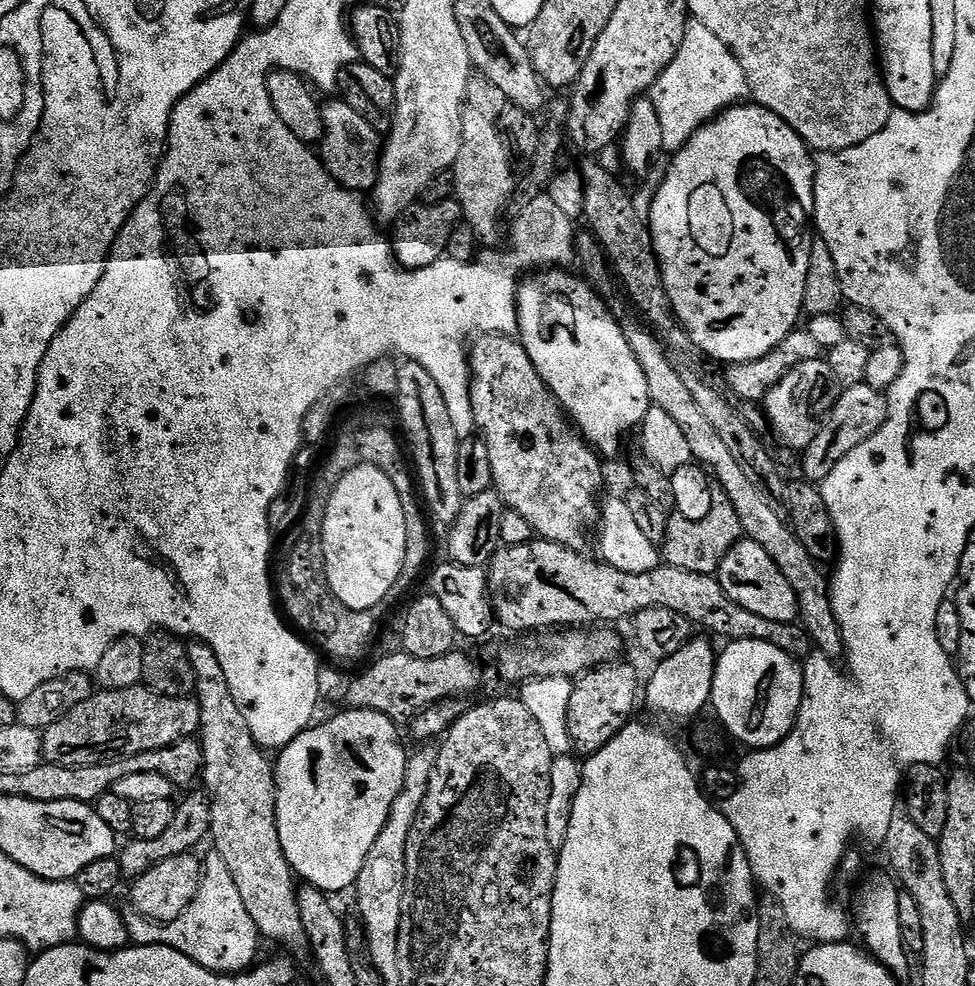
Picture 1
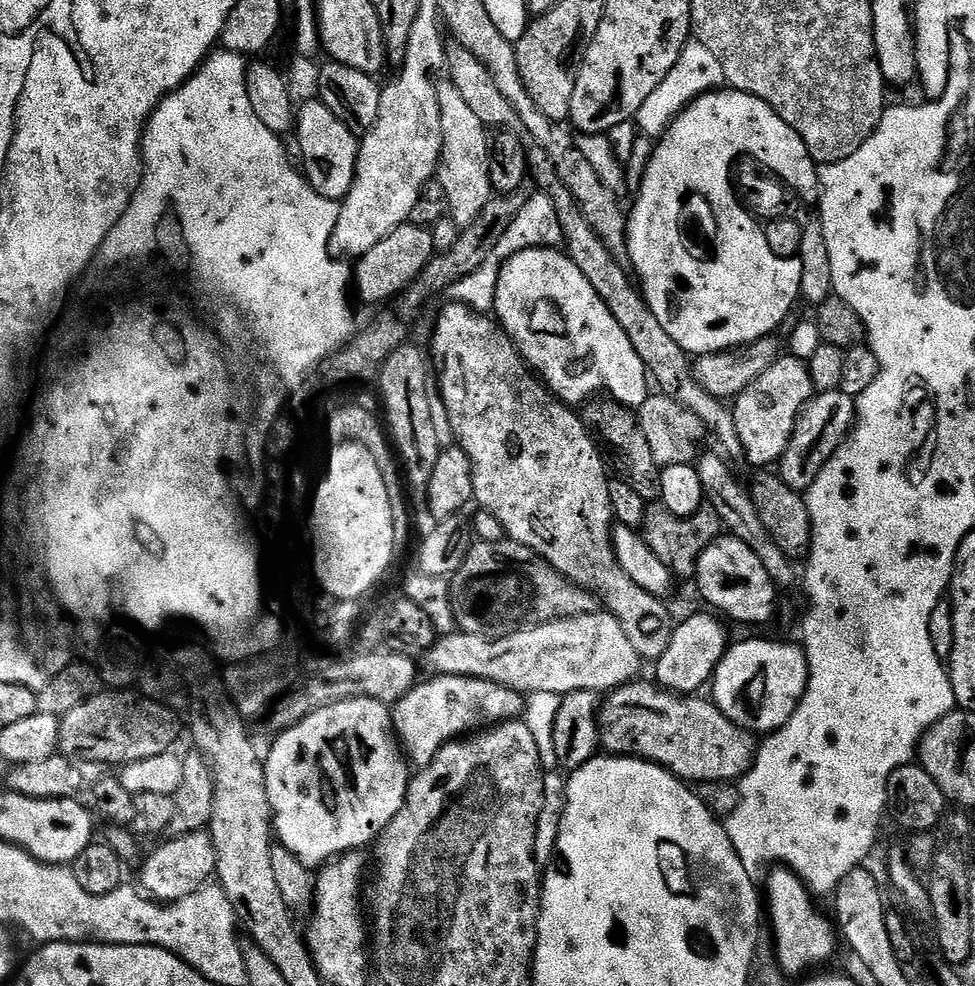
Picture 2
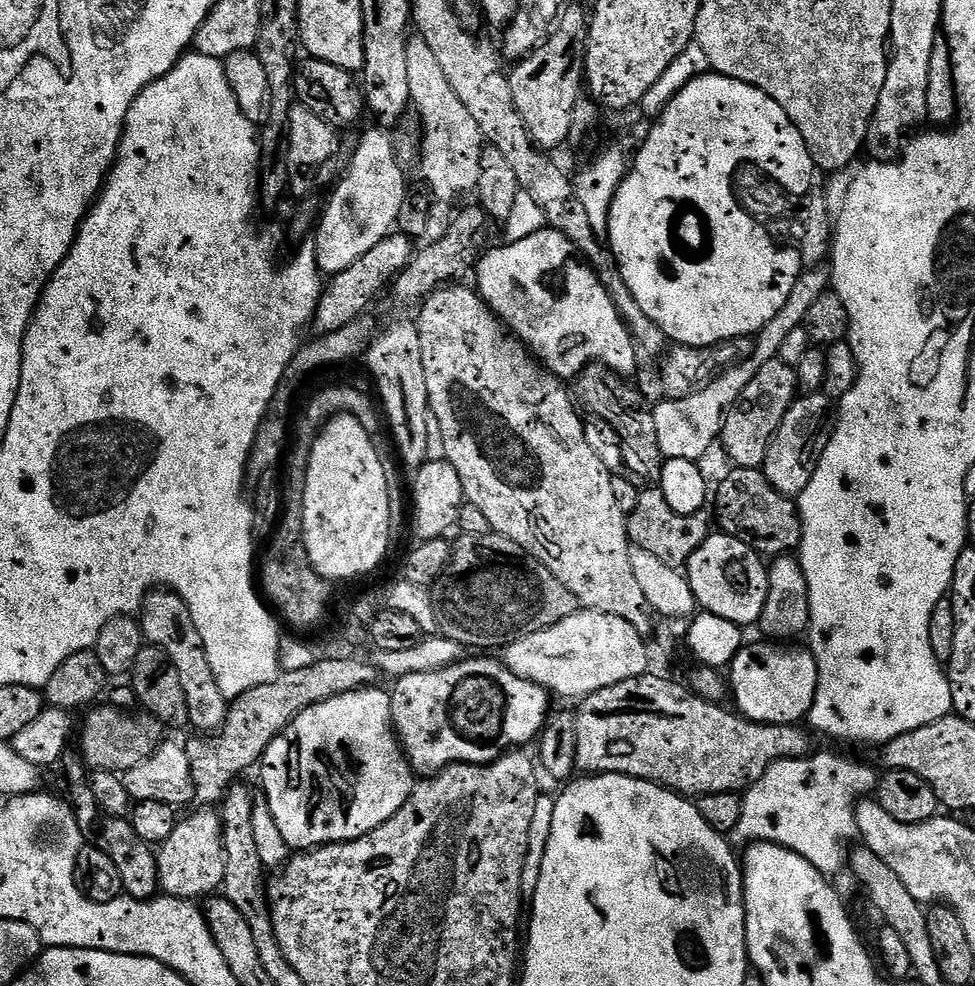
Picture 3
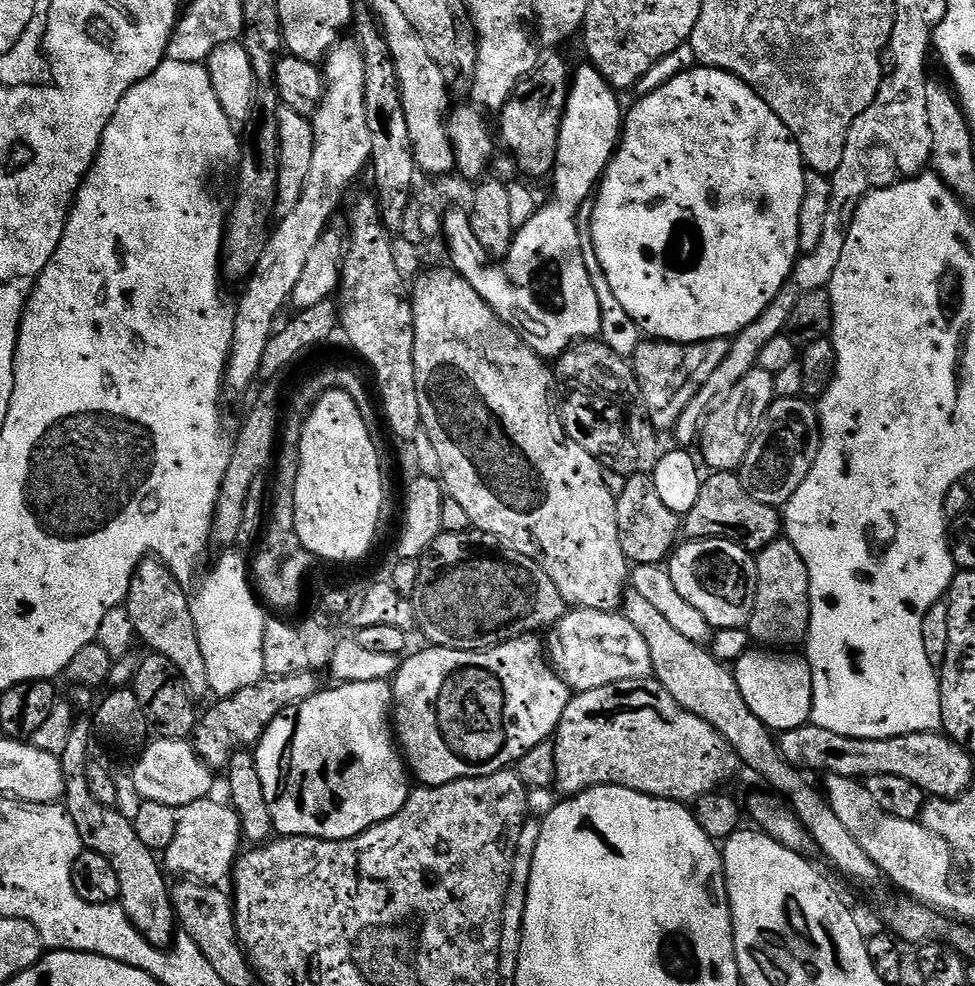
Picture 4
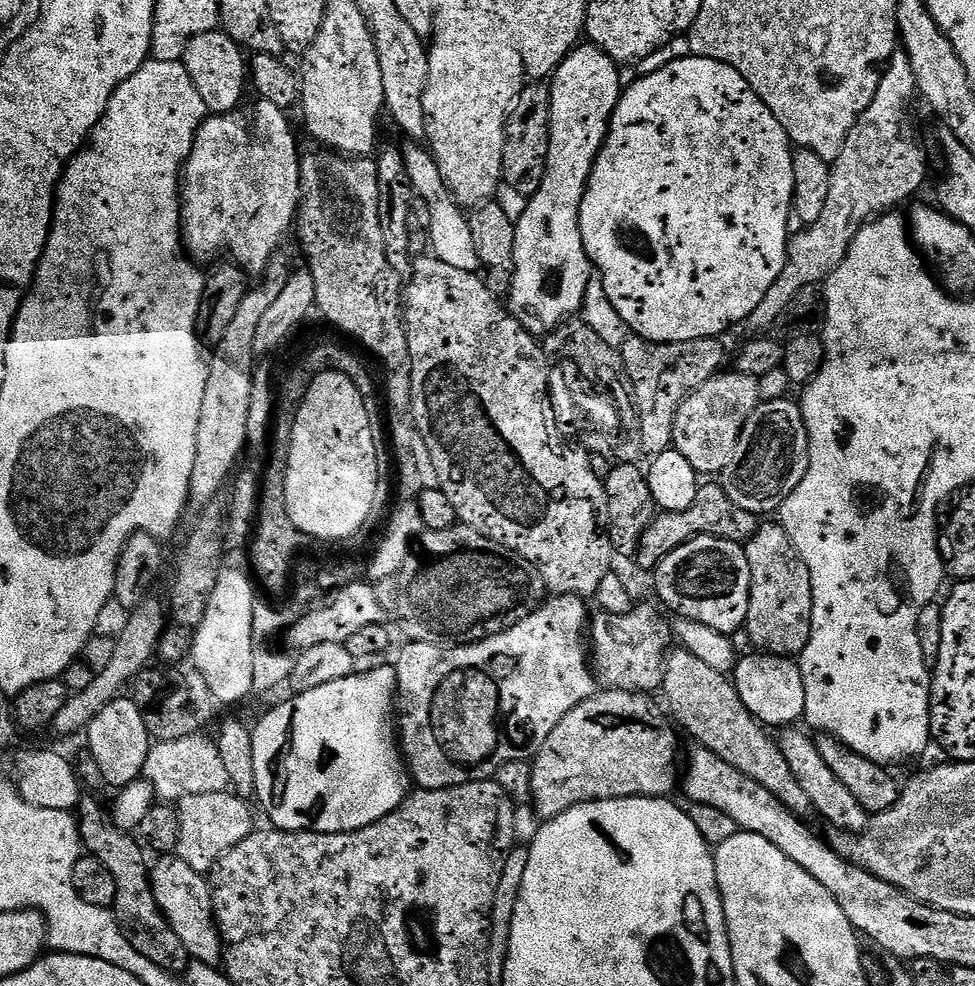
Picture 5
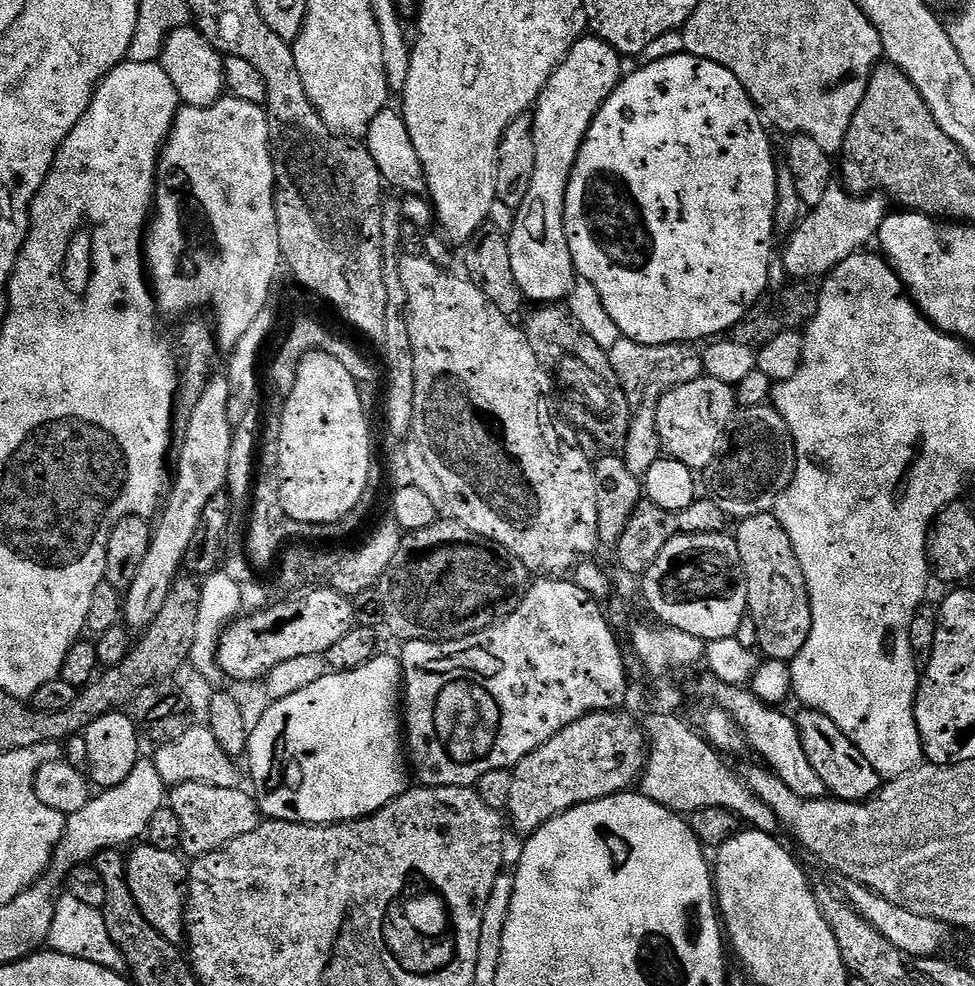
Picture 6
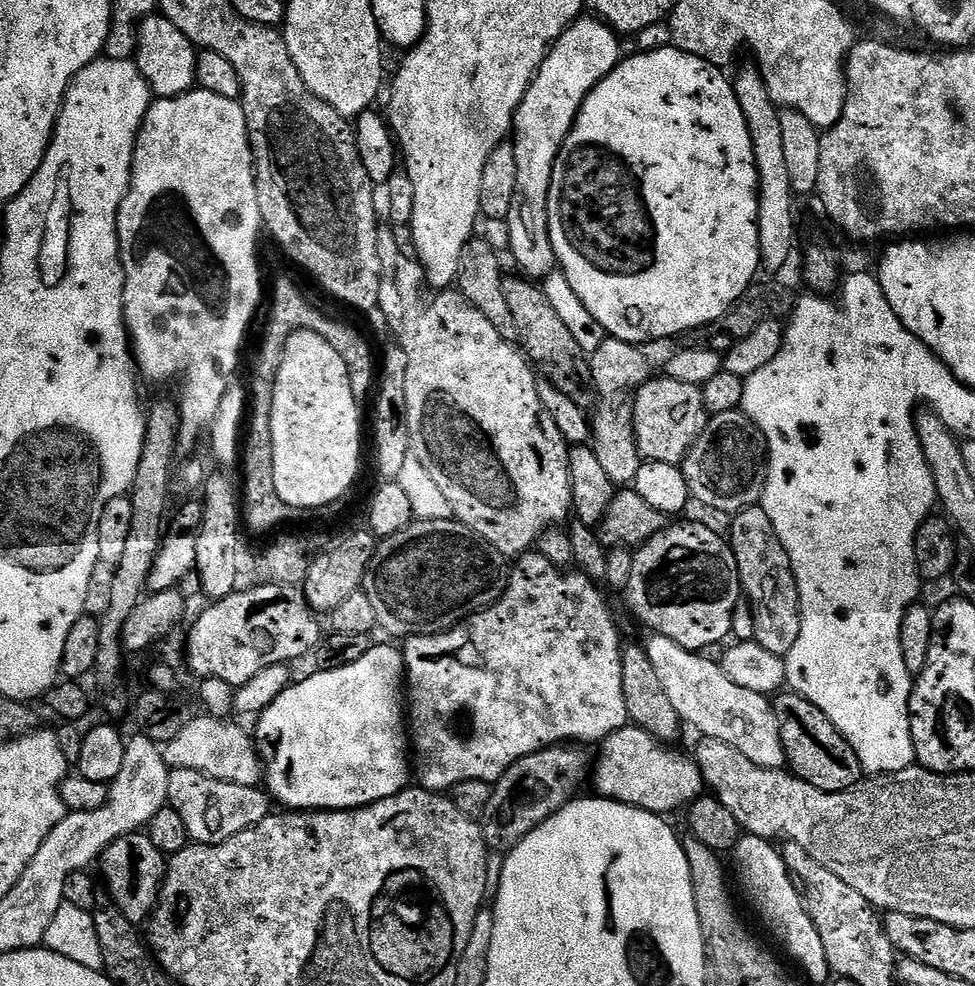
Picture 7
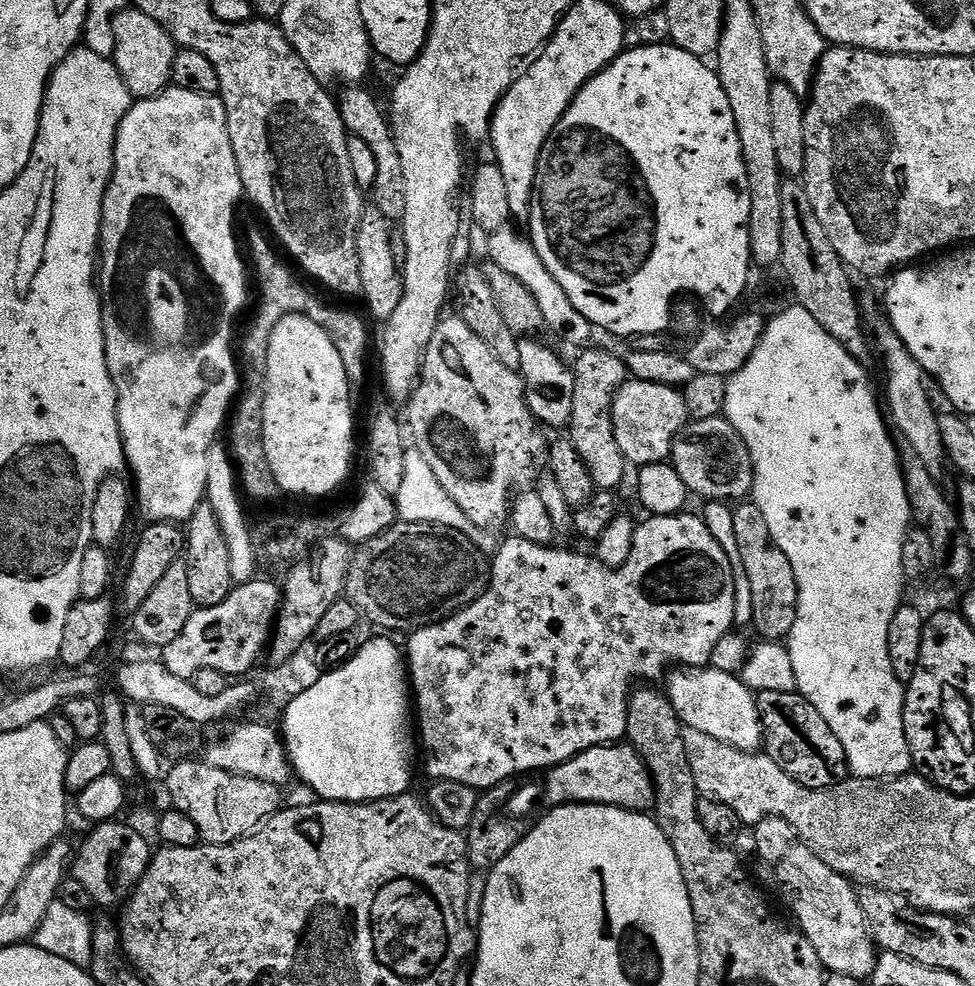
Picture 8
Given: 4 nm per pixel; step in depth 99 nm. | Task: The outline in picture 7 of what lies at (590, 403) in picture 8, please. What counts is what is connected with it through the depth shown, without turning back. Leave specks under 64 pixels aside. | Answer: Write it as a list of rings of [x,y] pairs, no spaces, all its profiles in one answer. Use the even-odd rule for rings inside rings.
[[[607,338],[590,356],[592,384],[600,395],[600,405],[596,413],[592,412],[590,416],[591,443],[595,447],[598,462],[602,462],[602,470],[606,470],[617,486],[631,485],[642,463],[632,425],[632,398],[636,389],[654,376],[652,364],[644,352],[647,351],[643,347]]]

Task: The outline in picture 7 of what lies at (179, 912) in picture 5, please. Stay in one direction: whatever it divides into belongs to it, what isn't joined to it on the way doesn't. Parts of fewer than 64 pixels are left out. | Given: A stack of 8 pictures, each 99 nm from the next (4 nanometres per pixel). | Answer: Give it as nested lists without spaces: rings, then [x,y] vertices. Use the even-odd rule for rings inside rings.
[[[143,831],[132,832],[106,846],[98,861],[99,868],[103,887],[104,884],[108,887],[108,896],[112,899],[109,901],[131,924],[143,925],[160,903],[160,887],[166,875],[166,857],[158,850],[158,846],[154,846],[154,842],[150,842]]]

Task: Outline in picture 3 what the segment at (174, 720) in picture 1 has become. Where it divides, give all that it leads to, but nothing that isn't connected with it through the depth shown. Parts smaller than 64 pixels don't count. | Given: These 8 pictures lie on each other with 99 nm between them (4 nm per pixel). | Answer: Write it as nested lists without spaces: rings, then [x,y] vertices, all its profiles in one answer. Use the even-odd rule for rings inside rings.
[[[115,706],[100,707],[93,707],[87,713],[89,716],[84,720],[84,729],[81,732],[79,729],[78,732],[78,752],[89,769],[97,772],[126,773],[138,766],[138,762],[146,762],[146,758],[153,756],[156,749],[165,743],[166,729],[153,716]]]

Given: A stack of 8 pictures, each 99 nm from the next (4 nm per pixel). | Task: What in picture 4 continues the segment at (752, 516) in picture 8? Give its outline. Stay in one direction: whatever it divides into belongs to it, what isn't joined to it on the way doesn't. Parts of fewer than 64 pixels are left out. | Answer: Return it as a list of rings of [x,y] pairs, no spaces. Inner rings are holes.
[[[787,538],[770,542],[756,557],[756,593],[754,610],[746,631],[757,645],[768,650],[796,650],[808,639],[810,626],[810,574],[802,554]]]

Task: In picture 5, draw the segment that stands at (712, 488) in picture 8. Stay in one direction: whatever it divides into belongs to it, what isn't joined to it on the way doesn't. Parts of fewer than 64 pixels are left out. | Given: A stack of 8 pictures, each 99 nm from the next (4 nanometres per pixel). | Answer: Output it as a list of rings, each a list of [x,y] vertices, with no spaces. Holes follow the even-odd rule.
[[[792,398],[761,402],[746,418],[738,446],[734,446],[730,462],[719,473],[718,483],[734,506],[764,518],[767,512],[779,513],[798,482],[806,478],[809,458],[810,442],[799,403]]]

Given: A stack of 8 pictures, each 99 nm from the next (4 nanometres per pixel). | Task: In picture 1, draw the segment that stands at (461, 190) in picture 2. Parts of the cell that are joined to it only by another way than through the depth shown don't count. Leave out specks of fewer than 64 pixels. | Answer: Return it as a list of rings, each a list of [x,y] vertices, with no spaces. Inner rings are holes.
[[[465,107],[462,118],[462,146],[454,165],[454,199],[463,212],[463,223],[478,234],[484,234],[488,220],[496,224],[505,215],[505,208],[514,187],[514,165],[508,154],[506,141],[496,128],[495,119],[483,116],[476,108]]]

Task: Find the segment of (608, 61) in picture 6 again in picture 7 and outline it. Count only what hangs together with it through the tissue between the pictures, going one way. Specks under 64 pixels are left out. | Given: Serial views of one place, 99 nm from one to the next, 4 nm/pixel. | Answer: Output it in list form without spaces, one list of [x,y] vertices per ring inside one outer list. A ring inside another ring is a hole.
[[[581,15],[552,43],[548,56],[512,119],[518,182],[516,201],[512,203],[512,212],[507,219],[510,252],[521,268],[519,271],[528,278],[548,277],[557,267],[554,246],[548,233],[548,195],[554,162],[580,113],[582,102],[590,90],[594,90],[594,86],[598,86],[598,82],[614,71],[621,61],[617,33],[603,20],[589,16]]]

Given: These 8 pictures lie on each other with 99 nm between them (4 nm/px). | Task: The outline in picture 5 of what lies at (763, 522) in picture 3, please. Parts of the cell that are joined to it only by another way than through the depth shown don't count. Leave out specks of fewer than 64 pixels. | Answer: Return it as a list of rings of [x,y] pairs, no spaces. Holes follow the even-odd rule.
[[[704,482],[701,483],[694,502],[690,506],[686,506],[686,510],[661,511],[652,519],[650,526],[646,526],[646,530],[638,542],[634,563],[640,568],[655,570],[670,553],[678,550],[678,546],[699,536],[717,536],[743,546],[754,535],[757,527],[758,517],[750,514],[750,510],[742,510],[742,506],[734,506],[734,502],[730,502],[730,498],[726,498],[719,483],[707,484]]]

